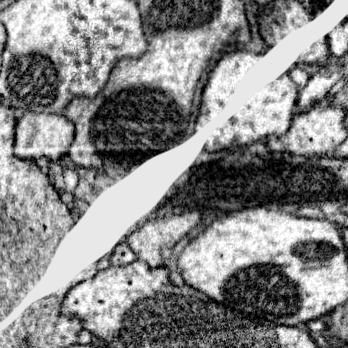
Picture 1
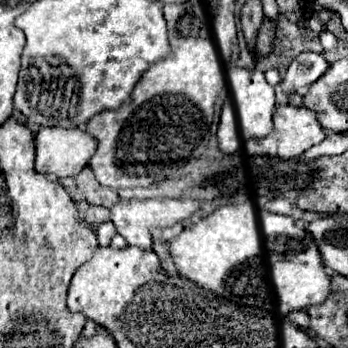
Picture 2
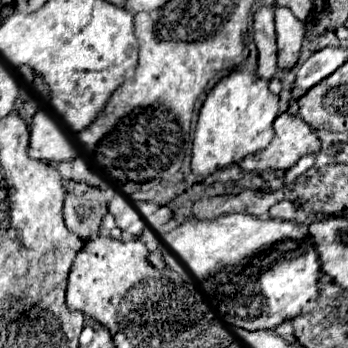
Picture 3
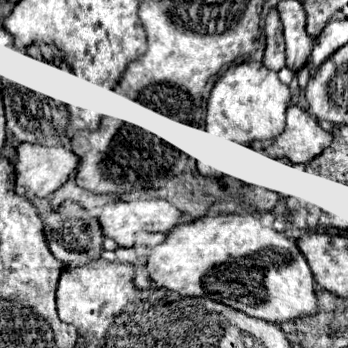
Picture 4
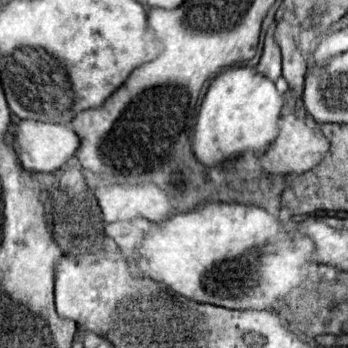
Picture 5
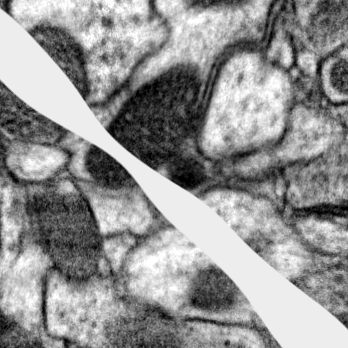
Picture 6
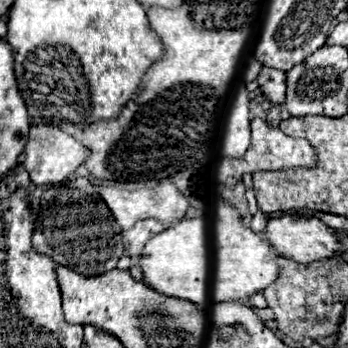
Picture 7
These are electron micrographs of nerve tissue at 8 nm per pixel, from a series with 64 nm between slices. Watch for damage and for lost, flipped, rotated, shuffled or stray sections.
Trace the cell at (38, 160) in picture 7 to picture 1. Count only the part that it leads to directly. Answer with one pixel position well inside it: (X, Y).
(46, 135)

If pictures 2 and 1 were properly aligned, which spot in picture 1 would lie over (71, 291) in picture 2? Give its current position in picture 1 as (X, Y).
(69, 304)

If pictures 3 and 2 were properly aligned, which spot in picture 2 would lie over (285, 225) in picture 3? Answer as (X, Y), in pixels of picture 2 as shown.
(276, 221)

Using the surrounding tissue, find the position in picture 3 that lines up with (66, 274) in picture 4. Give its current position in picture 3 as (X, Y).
(76, 255)

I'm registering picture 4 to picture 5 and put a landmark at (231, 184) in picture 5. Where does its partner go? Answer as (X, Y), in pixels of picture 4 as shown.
(230, 197)

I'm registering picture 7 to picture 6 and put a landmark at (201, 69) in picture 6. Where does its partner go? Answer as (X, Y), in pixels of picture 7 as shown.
(216, 88)

